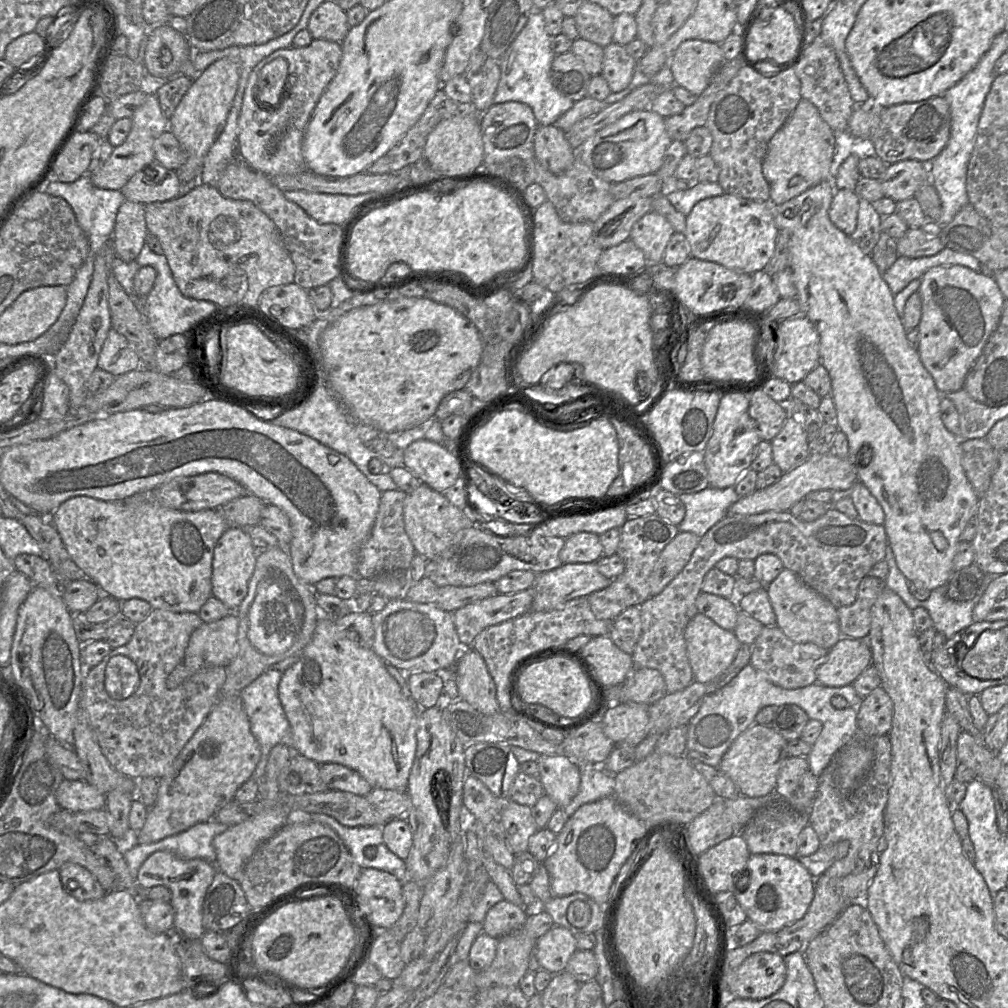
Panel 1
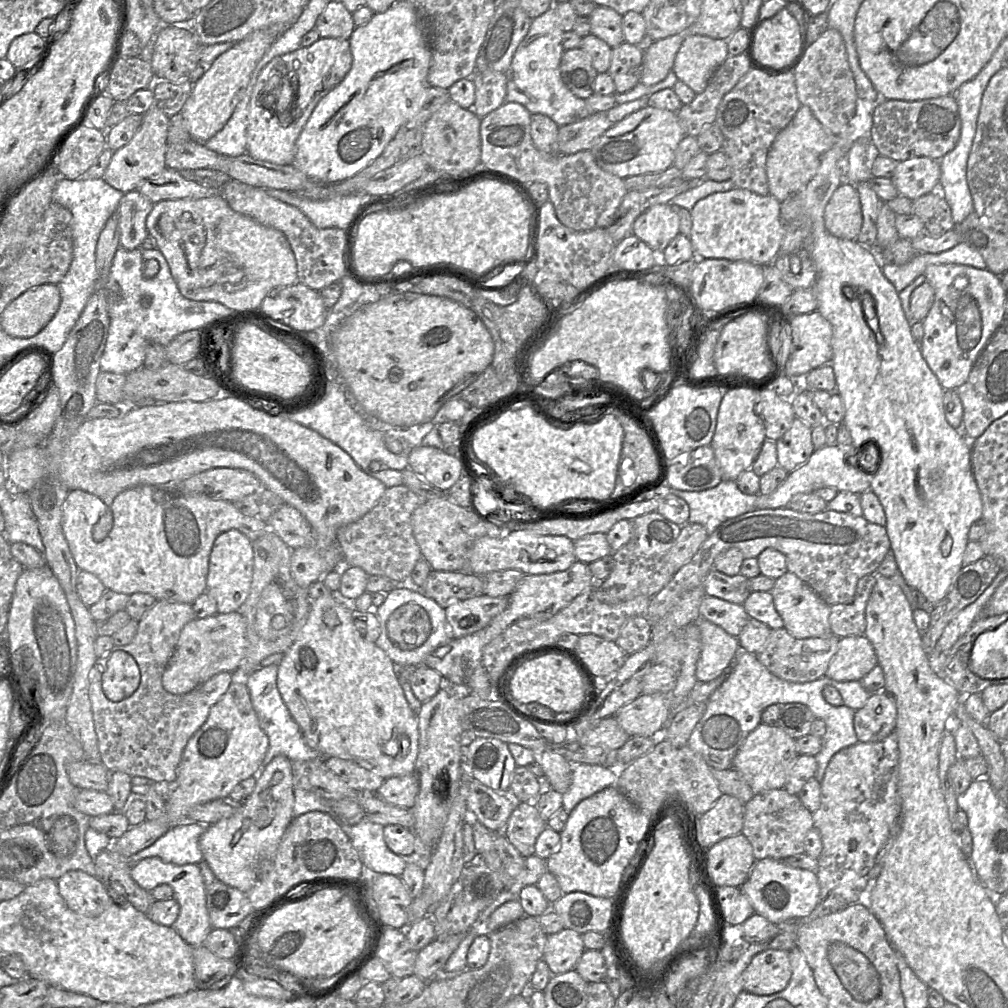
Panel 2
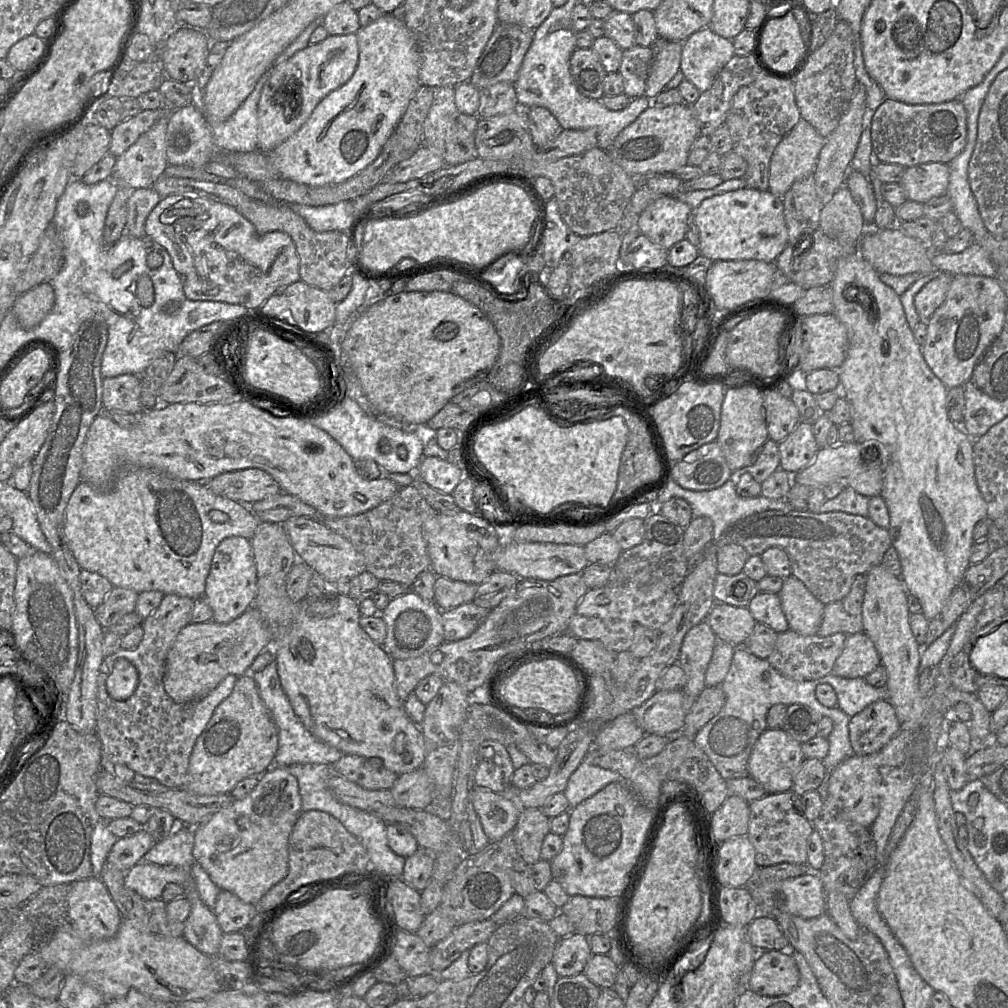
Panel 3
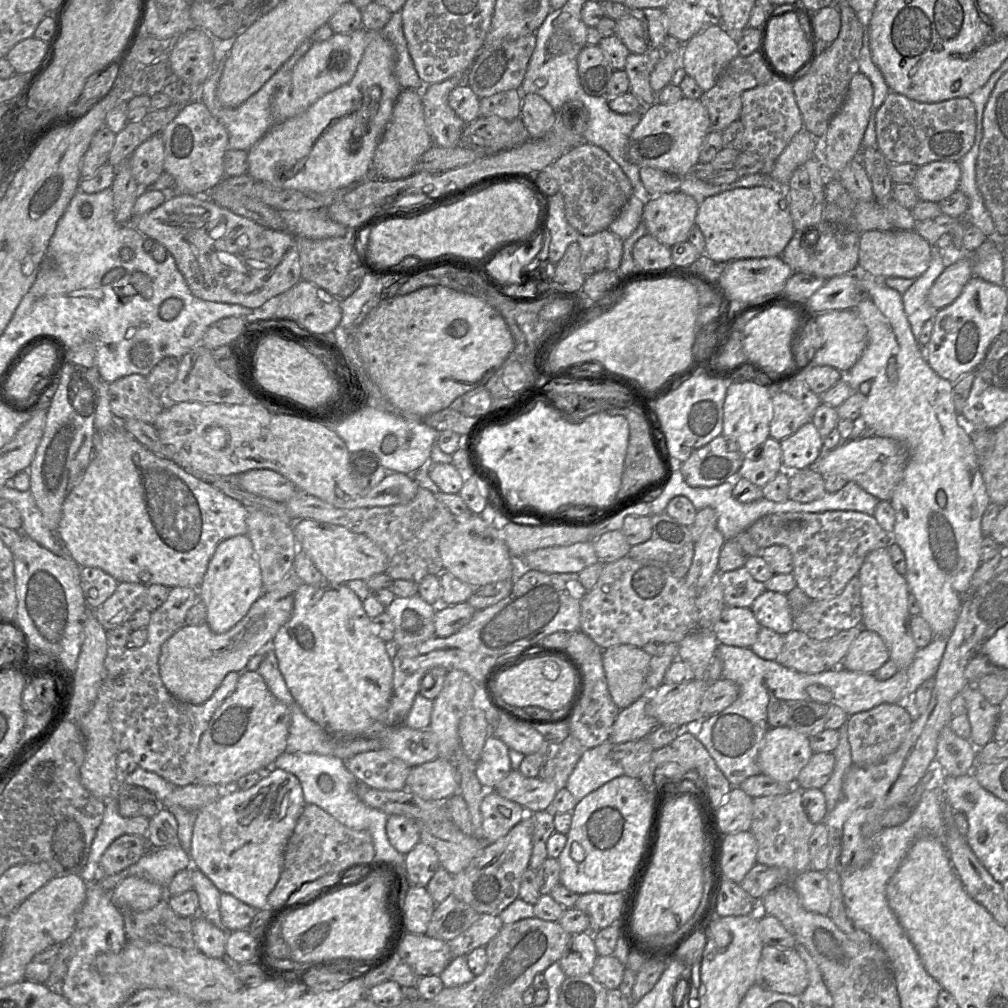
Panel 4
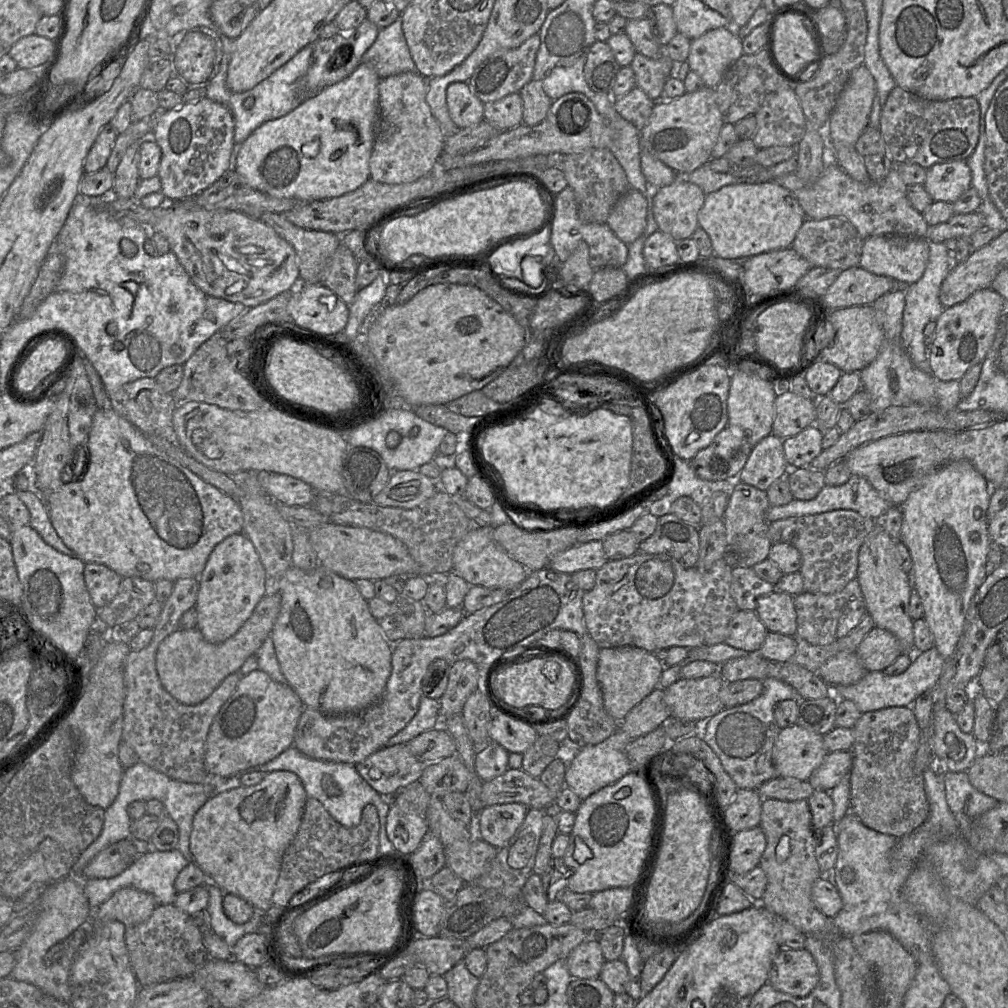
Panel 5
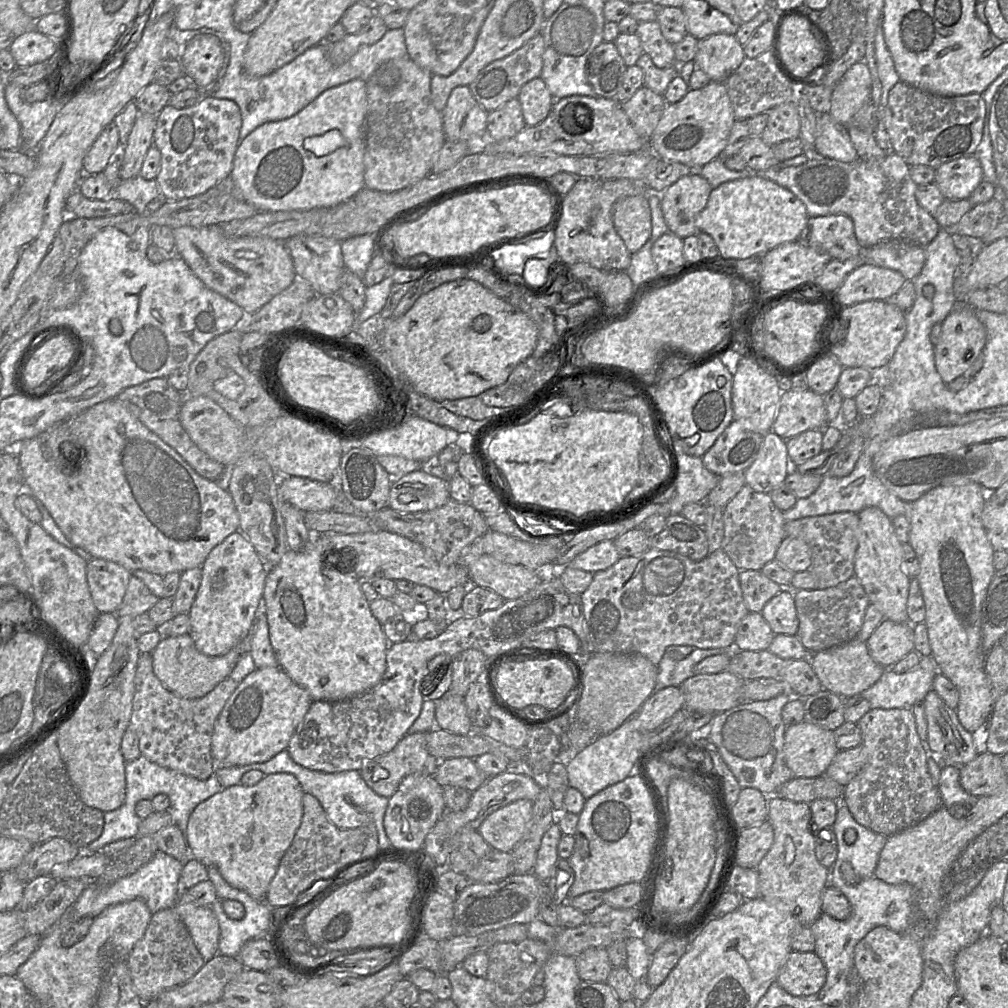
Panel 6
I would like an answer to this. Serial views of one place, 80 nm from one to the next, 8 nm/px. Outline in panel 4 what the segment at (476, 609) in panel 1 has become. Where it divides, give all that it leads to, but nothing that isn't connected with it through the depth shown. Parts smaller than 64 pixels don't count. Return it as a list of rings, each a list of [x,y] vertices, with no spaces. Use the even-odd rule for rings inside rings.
[[[468,602],[437,606],[434,616],[435,636],[446,638],[453,635],[471,620],[475,612]]]

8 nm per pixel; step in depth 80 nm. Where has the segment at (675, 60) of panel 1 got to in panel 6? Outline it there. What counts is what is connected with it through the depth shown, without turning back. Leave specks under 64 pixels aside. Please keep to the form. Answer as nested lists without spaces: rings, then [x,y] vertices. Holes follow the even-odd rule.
[[[717,33],[698,40],[694,62],[711,81],[724,81],[744,58],[743,45],[735,35]]]

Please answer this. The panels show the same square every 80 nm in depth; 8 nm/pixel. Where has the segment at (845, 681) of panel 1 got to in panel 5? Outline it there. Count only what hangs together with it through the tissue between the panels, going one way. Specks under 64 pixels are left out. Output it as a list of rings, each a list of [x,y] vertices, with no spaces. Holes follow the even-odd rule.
[[[874,627],[856,649],[867,672],[885,670],[903,653],[899,640],[891,632],[879,627]]]

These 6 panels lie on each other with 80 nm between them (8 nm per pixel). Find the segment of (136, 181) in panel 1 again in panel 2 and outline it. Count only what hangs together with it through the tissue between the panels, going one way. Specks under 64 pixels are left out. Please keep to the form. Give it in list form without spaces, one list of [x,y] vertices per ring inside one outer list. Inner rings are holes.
[[[166,168],[158,176],[142,180],[137,188],[154,204],[163,200],[206,198],[220,194],[220,188],[184,178],[179,171]]]

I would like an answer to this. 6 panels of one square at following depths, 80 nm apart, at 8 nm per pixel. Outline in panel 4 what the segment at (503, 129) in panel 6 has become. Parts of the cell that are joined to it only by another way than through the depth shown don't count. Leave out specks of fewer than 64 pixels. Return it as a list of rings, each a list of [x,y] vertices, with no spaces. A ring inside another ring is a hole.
[[[520,89],[496,93],[480,99],[480,116],[498,116],[505,120],[514,120],[521,116],[523,96]]]

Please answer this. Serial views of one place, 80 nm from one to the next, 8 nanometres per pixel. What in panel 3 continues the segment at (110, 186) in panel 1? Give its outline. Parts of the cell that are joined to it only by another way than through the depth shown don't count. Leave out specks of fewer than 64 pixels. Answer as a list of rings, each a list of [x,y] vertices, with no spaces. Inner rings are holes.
[[[162,117],[147,132],[116,157],[113,179],[119,186],[149,188],[161,177],[168,163],[166,132],[168,117]]]

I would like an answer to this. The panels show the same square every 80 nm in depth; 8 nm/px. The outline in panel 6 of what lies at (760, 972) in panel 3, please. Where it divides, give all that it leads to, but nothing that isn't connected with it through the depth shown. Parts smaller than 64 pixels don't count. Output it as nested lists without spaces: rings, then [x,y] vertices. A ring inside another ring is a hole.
[[[791,951],[776,982],[787,993],[805,997],[818,993],[826,979],[826,967],[815,952]]]

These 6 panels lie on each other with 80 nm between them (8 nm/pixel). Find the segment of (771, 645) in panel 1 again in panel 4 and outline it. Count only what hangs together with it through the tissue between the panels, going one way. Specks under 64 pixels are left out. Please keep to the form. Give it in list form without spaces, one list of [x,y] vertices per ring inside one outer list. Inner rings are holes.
[[[858,626],[819,641],[794,628],[784,635],[784,645],[775,661],[786,668],[807,674],[838,668],[863,629],[863,626]]]

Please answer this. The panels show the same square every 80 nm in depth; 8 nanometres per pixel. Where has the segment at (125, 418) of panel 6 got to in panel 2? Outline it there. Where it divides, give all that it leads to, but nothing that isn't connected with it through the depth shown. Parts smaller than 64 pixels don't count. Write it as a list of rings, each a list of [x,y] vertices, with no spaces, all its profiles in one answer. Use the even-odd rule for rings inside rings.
[[[140,485],[120,492],[111,504],[104,503],[97,496],[83,490],[69,491],[62,507],[62,530],[67,541],[74,562],[80,571],[94,574],[103,583],[106,590],[130,596],[134,593],[148,593],[157,601],[165,600],[175,603],[193,604],[194,601],[207,590],[207,575],[209,571],[209,559],[216,538],[223,532],[235,529],[244,534],[249,540],[255,541],[269,530],[267,523],[243,515],[233,503],[222,500],[212,500],[206,495],[182,494],[174,488]]]

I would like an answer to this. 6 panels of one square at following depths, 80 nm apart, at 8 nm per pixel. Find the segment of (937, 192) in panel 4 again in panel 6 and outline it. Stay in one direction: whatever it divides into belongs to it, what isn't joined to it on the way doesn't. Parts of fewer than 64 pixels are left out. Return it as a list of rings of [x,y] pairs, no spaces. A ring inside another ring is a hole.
[[[974,155],[947,162],[935,169],[934,184],[945,199],[968,199],[983,181],[983,170]]]

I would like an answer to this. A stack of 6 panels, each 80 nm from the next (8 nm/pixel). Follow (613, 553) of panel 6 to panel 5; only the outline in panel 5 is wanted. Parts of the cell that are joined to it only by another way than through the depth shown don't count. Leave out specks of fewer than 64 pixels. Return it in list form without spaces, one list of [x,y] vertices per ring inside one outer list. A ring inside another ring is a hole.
[[[590,541],[575,544],[555,555],[546,568],[573,574],[586,569],[598,570],[607,562],[608,558],[604,552],[602,541]]]

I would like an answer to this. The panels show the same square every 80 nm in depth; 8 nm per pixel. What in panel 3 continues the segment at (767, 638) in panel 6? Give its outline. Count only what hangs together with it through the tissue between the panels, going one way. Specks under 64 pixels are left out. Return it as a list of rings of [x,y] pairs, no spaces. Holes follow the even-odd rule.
[[[723,602],[713,605],[705,621],[718,641],[730,643],[734,647],[744,645],[756,624],[748,607],[735,607]]]

